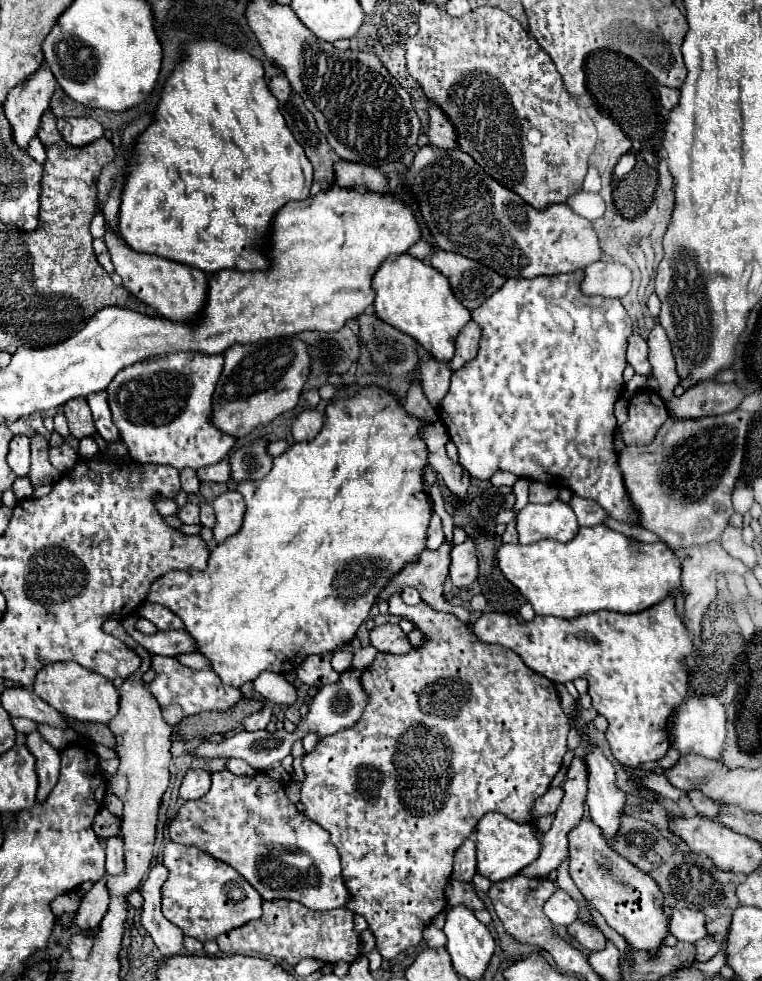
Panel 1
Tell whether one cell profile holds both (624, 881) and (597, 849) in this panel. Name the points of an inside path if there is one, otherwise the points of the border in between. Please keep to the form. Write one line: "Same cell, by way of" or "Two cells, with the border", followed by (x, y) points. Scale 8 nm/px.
Same cell, by way of (614, 861)

